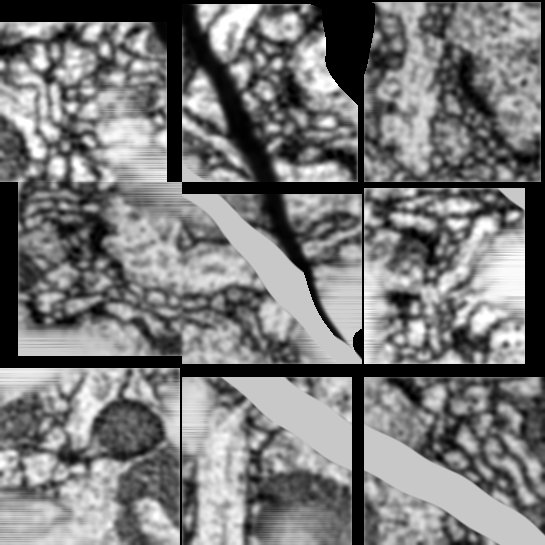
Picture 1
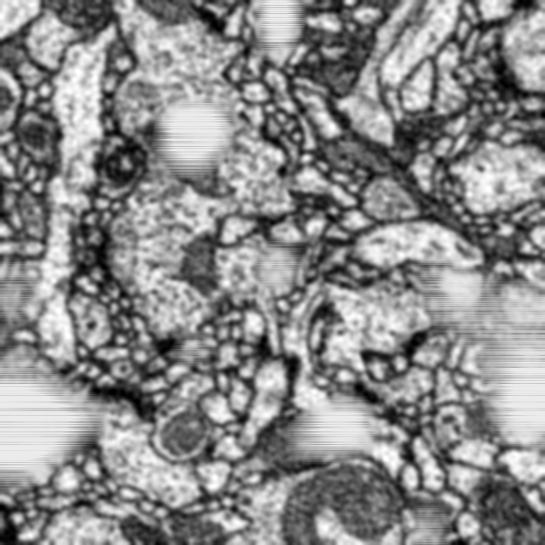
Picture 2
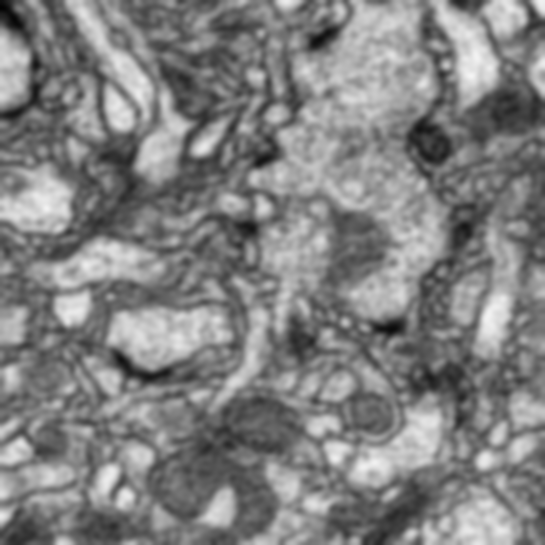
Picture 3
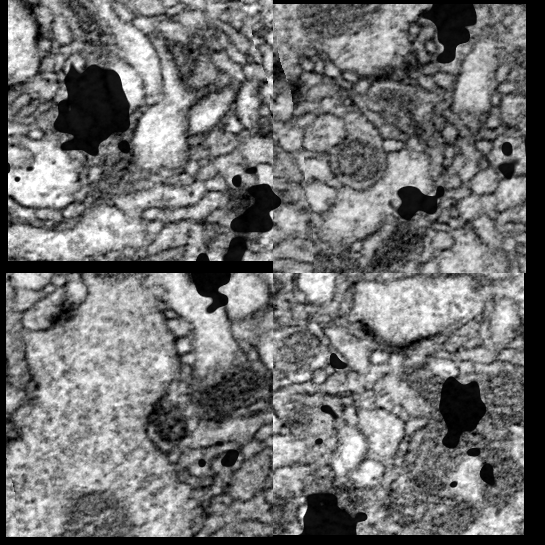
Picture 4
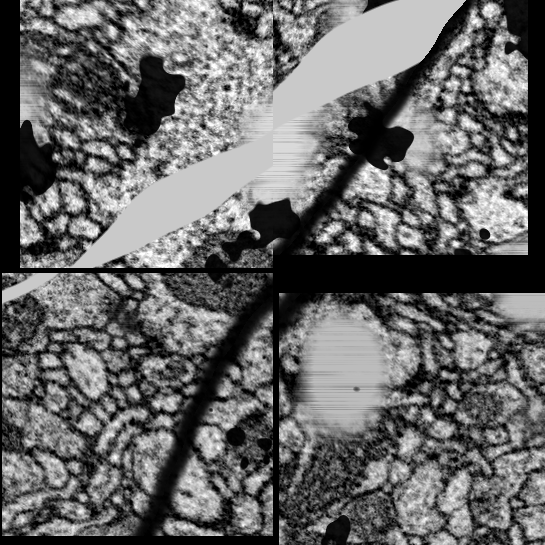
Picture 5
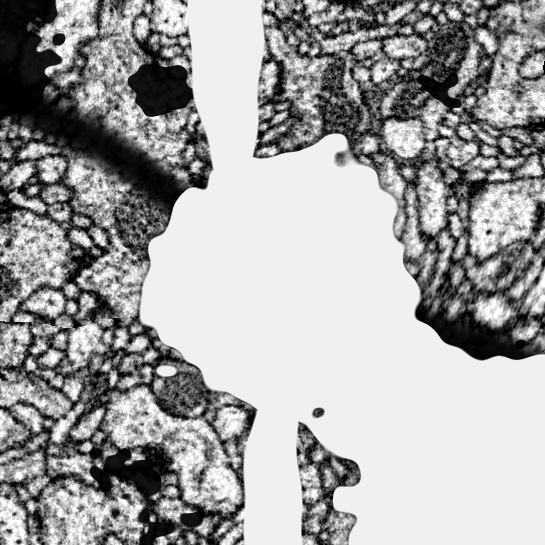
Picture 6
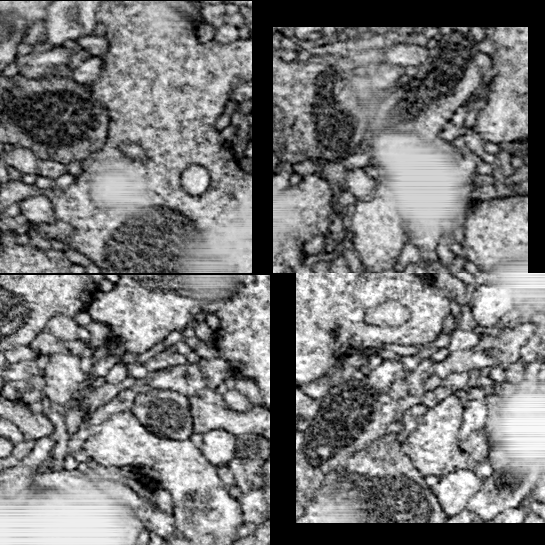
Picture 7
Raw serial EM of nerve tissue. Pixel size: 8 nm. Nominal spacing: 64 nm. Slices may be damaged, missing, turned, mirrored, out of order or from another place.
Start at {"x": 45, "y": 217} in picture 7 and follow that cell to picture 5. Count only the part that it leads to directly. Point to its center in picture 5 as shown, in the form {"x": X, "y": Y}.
{"x": 73, "y": 200}

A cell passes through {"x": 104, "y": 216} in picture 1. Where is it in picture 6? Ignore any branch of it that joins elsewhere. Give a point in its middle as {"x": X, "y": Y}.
{"x": 134, "y": 420}

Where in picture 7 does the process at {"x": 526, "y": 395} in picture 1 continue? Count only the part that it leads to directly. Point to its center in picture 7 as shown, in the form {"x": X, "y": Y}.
{"x": 364, "y": 86}

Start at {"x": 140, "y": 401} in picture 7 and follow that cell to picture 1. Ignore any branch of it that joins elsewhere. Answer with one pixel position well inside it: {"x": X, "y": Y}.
{"x": 12, "y": 415}

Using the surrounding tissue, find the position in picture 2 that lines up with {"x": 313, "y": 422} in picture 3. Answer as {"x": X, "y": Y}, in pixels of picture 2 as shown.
{"x": 240, "y": 442}

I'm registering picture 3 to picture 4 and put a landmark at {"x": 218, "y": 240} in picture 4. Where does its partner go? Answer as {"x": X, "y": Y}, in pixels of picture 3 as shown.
{"x": 214, "y": 268}

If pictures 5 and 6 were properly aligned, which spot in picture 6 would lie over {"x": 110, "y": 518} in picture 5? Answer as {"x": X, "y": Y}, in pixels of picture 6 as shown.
{"x": 79, "y": 470}

